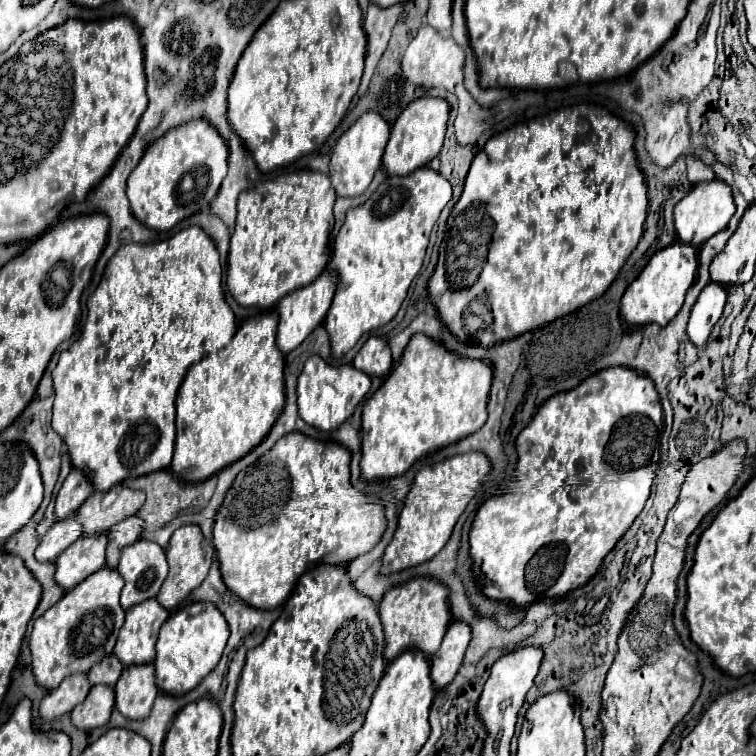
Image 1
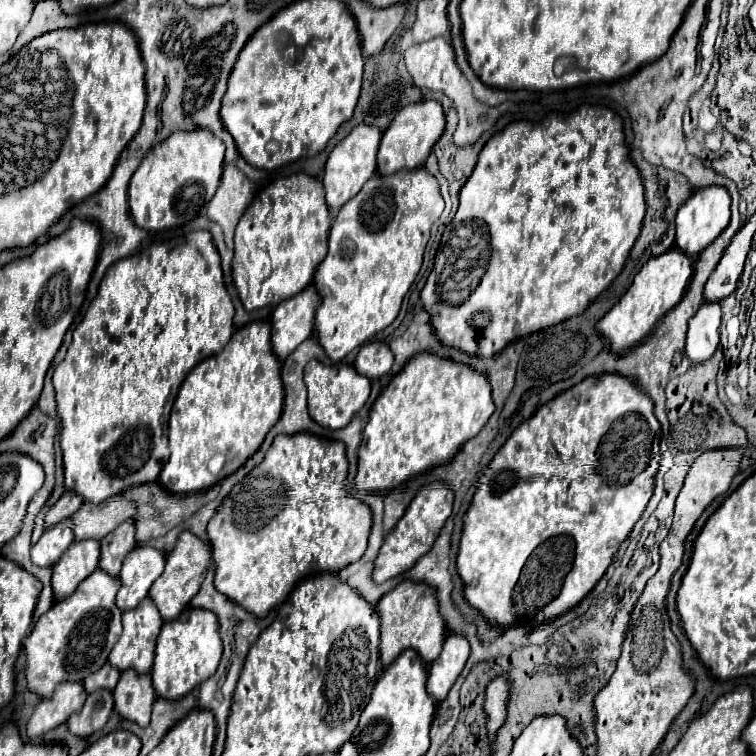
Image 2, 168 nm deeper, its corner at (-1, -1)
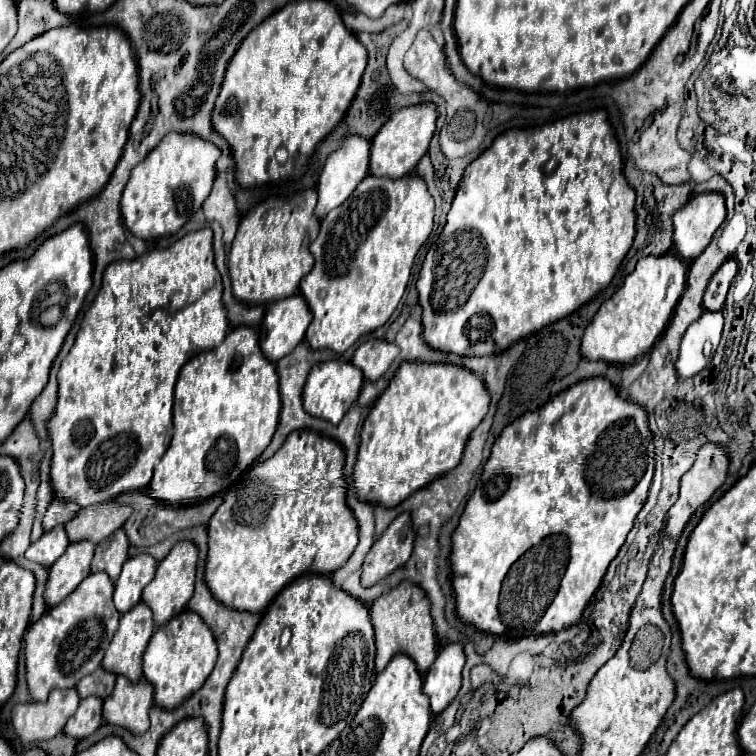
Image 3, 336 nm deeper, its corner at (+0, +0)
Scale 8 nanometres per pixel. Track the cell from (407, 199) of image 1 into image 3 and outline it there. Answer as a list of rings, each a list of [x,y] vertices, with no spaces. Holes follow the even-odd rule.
[[[410,174],[398,180],[386,176],[366,176],[366,180],[362,180],[362,184],[358,184],[358,188],[354,190],[354,196],[350,196],[350,200],[342,204],[342,208],[334,208],[334,212],[330,212],[322,220],[320,234],[314,240],[314,244],[310,244],[314,268],[300,282],[302,298],[306,300],[314,316],[312,324],[306,330],[306,342],[310,344],[310,348],[330,348],[342,354],[360,336],[374,332],[376,328],[388,322],[400,298],[404,296],[406,284],[410,280],[410,270],[414,266],[414,258],[432,232],[432,218],[434,198],[430,196],[426,182],[420,176]]]

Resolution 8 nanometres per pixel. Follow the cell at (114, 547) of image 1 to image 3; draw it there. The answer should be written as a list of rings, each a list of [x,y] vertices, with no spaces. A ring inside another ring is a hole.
[[[120,528],[112,536],[108,536],[102,544],[96,546],[92,572],[108,572],[112,580],[120,576],[122,564],[128,558],[128,538],[126,532]]]

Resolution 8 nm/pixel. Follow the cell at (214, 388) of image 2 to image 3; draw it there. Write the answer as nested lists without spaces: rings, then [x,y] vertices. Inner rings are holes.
[[[250,326],[234,328],[226,340],[210,350],[194,356],[180,370],[174,388],[174,438],[154,468],[148,494],[164,504],[196,504],[224,492],[242,476],[256,458],[266,450],[280,416],[280,390],[276,366],[268,362],[258,346],[258,332]]]

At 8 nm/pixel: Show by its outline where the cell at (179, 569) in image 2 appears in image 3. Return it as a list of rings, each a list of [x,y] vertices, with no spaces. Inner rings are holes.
[[[178,542],[170,554],[158,564],[154,580],[144,588],[142,602],[150,606],[154,614],[154,624],[162,626],[170,622],[178,612],[182,612],[194,594],[194,576],[196,576],[196,562],[198,562],[198,548],[192,542]]]

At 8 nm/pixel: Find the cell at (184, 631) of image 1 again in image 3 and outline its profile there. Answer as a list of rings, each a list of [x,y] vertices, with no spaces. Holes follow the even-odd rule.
[[[184,610],[174,616],[166,626],[158,628],[150,638],[150,644],[142,656],[144,678],[154,688],[154,704],[160,708],[178,708],[182,700],[194,694],[206,682],[206,676],[214,670],[218,658],[218,646],[214,634],[202,624],[200,616]]]

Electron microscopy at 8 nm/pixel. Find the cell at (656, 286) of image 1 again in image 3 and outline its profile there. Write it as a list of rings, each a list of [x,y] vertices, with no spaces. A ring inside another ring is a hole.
[[[676,254],[640,258],[634,272],[626,276],[618,292],[602,302],[582,334],[582,356],[610,364],[632,364],[644,356],[664,332],[678,298],[686,286],[686,266]]]

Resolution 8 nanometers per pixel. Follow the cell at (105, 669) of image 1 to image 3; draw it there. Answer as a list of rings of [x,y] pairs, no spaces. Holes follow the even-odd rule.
[[[96,668],[90,676],[84,676],[84,680],[76,686],[78,696],[80,698],[88,698],[88,696],[100,696],[106,698],[116,684],[116,674],[106,672],[104,668]]]

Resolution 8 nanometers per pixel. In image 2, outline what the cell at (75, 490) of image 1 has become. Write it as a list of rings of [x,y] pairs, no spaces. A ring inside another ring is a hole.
[[[65,491],[61,495],[61,499],[45,515],[47,527],[51,527],[51,525],[55,525],[55,523],[59,523],[63,519],[69,519],[81,507],[81,503],[83,503],[83,497],[77,497],[75,491]]]

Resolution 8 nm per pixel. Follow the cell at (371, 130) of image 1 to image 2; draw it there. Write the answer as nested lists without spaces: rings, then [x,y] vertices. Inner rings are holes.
[[[357,125],[341,143],[337,143],[337,147],[331,151],[327,165],[325,165],[325,173],[323,173],[323,185],[325,185],[325,199],[327,205],[331,207],[331,217],[337,215],[339,207],[345,205],[349,199],[353,199],[361,187],[373,177],[373,173],[377,171],[377,149],[381,143],[381,129],[373,127],[373,125]]]

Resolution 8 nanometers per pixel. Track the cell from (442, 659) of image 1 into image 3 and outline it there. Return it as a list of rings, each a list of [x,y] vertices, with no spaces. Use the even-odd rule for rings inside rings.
[[[448,644],[440,650],[432,668],[424,676],[424,694],[434,714],[440,714],[458,694],[462,686],[464,652],[462,644]]]

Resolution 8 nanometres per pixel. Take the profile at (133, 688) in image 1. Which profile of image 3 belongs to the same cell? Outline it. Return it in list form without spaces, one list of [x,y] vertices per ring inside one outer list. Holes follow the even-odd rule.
[[[118,676],[114,692],[108,698],[104,698],[104,708],[102,710],[104,710],[104,720],[108,724],[126,728],[126,730],[134,732],[136,736],[140,736],[150,726],[150,720],[148,720],[150,708],[152,708],[152,686],[144,678],[138,684],[132,684],[126,676]]]

